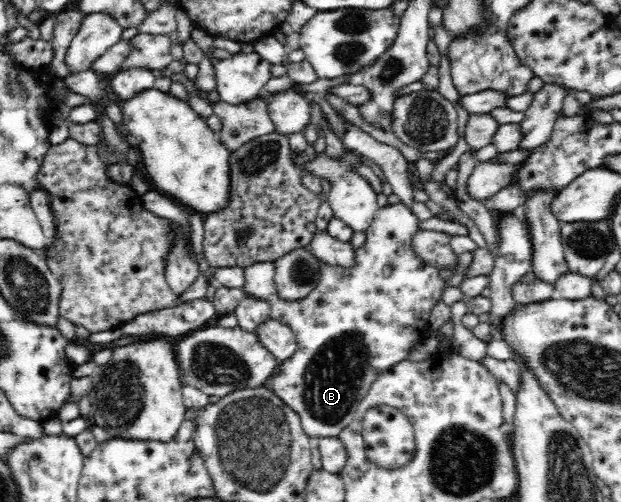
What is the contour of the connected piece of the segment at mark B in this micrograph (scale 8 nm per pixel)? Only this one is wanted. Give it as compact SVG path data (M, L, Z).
M397 203L397 205L387 205L385 207L378 208L377 214L371 223L371 226L366 230L367 240L362 247L356 249L356 265L351 268L341 268L337 266L331 266L329 263L319 260L320 263L320 277L315 287L315 291L311 291L309 295L306 295L303 299L289 301L281 298L277 289L271 283L270 268L269 265L264 262L254 263L249 267L244 268L245 273L245 285L243 285L242 291L245 295L252 295L257 299L262 299L270 305L270 318L275 321L280 321L289 326L293 333L298 346L297 352L293 355L292 359L281 362L279 364L279 372L275 376L271 376L268 381L268 386L275 392L275 395L279 396L293 411L297 412L300 417L305 433L311 437L338 437L342 429L345 429L349 425L356 414L357 406L360 401L368 394L371 384L377 379L377 376L384 371L387 371L390 367L393 367L396 363L403 360L408 360L411 349L417 345L417 343L423 343L425 338L428 337L429 331L429 316L431 309L435 307L435 304L442 304L443 290L447 286L447 282L440 277L438 270L429 266L429 263L425 263L415 252L413 252L413 235L420 230L418 226L417 217L410 211L409 207L406 207L403 203Z

